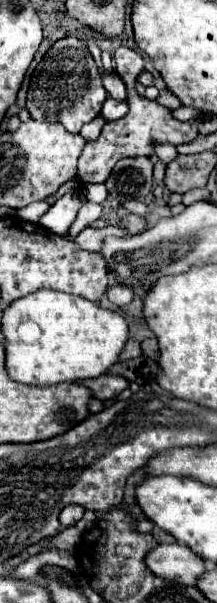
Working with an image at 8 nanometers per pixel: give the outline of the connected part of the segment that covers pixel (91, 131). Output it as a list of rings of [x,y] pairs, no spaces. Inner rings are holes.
[[[99,116],[99,118],[91,120],[91,122],[89,122],[87,126],[83,126],[83,130],[79,132],[79,134],[81,134],[81,138],[83,138],[85,142],[93,142],[95,138],[99,138],[99,132],[101,132],[103,124],[105,124],[105,118],[103,118],[103,116]]]

